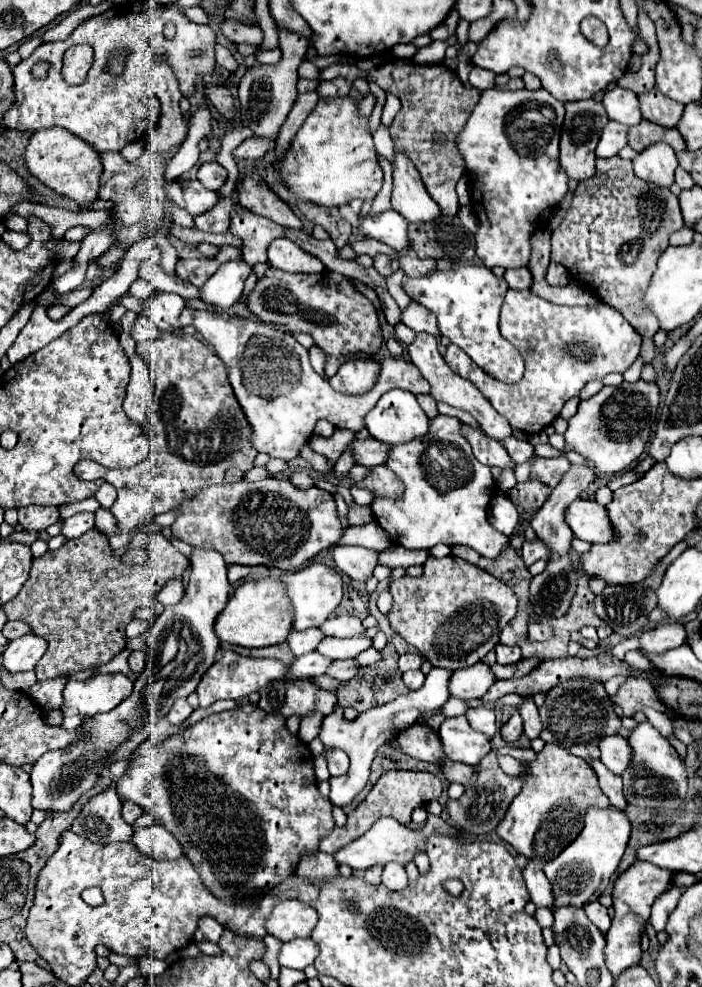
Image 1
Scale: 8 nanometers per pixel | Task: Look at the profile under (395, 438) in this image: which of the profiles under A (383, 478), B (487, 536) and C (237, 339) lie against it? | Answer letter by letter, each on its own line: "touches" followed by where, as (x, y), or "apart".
A: apart
B: touches (414, 438)
C: touches (380, 397)

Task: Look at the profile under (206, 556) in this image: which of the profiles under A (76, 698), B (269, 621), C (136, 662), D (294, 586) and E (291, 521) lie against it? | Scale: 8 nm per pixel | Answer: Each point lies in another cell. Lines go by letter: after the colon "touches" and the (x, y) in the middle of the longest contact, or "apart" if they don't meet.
A: touches (114, 707)
B: touches (216, 619)
C: touches (145, 663)
D: apart
E: touches (214, 550)

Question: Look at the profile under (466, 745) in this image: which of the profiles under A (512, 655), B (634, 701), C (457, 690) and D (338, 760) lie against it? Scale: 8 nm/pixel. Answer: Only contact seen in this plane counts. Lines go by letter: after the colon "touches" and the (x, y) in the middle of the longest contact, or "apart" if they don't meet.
A: apart
B: apart
C: apart
D: apart

